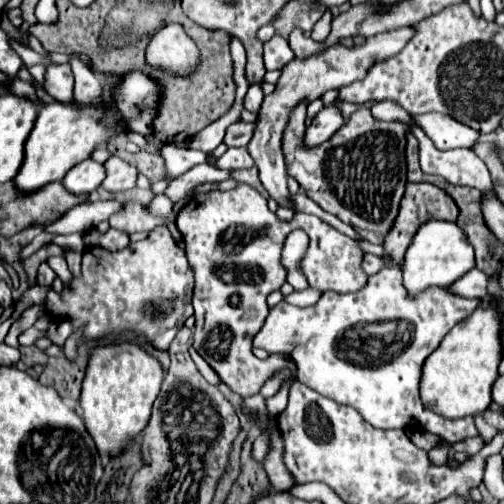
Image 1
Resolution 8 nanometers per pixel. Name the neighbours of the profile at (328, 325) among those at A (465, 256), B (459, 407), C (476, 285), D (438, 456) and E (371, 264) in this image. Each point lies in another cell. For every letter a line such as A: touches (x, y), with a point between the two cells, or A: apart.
A: touches (420, 291)
B: touches (423, 366)
C: touches (462, 297)
D: touches (446, 441)
E: touches (378, 271)

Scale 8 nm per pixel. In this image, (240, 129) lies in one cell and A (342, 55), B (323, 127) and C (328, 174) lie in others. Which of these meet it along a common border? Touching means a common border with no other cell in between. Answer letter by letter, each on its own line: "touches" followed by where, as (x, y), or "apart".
A: touches (253, 133)
B: apart
C: apart

